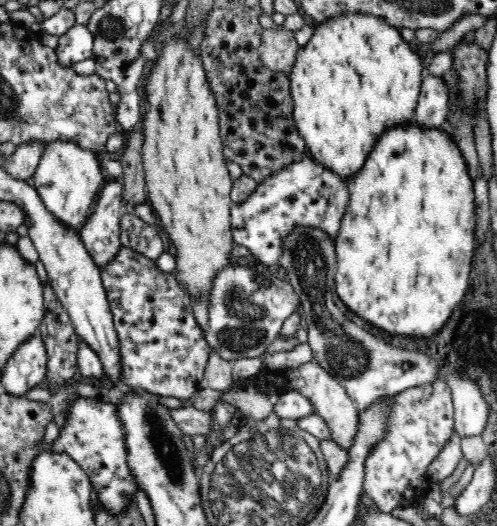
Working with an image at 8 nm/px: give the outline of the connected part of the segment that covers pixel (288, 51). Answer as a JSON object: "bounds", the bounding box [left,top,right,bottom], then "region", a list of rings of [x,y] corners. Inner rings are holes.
{"bounds":[260,25,299,75],"region":[[[273,25],[262,28],[260,56],[270,71],[282,71],[289,75],[299,47],[291,30]]]}

